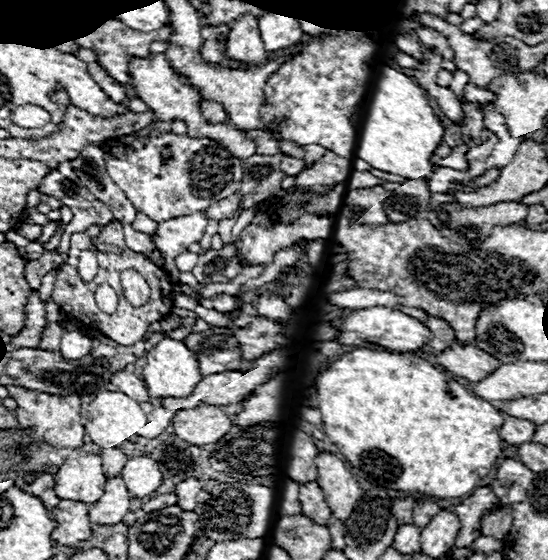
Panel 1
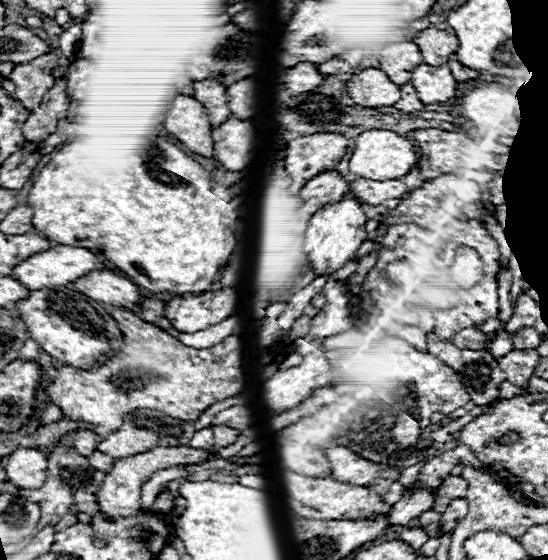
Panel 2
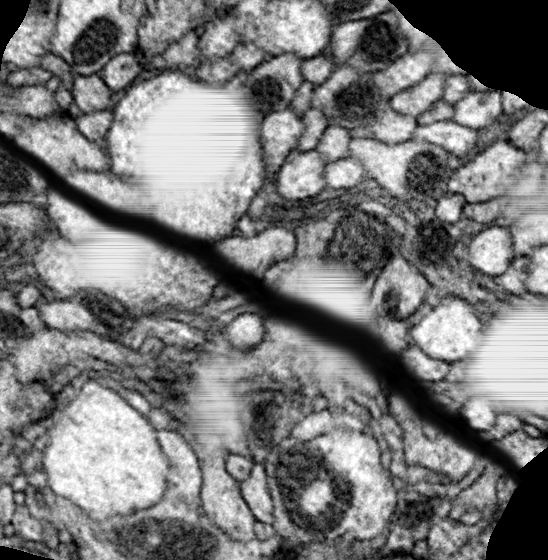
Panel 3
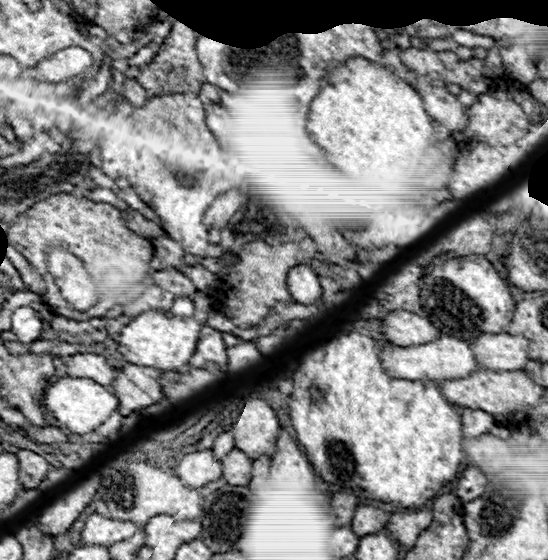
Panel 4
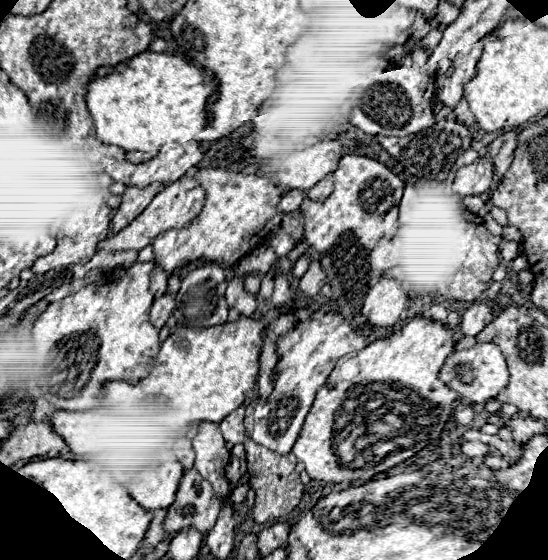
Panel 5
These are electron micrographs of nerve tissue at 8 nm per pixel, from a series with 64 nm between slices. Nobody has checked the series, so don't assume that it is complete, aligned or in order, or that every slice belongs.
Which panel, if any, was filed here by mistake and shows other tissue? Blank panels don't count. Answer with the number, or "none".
5

